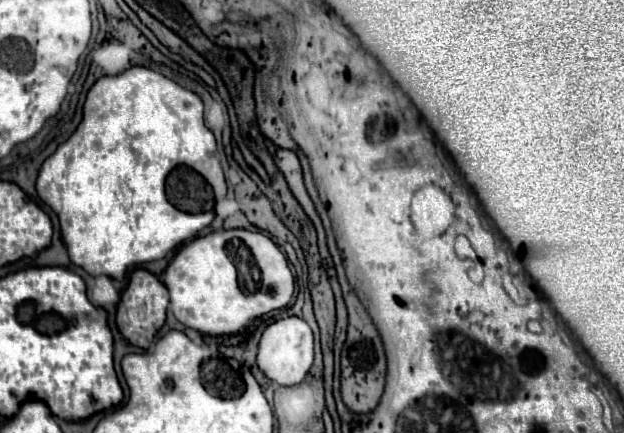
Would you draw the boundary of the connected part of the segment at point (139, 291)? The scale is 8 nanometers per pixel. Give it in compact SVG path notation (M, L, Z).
M145 268L133 270L133 274L129 278L129 286L125 288L125 292L119 300L119 306L117 306L117 328L119 328L119 332L131 344L147 350L151 346L155 334L159 332L159 328L165 322L167 304L169 304L169 294L167 294L165 284Z

